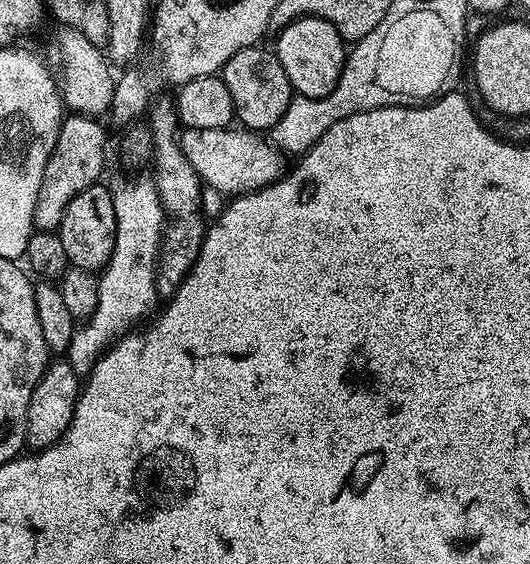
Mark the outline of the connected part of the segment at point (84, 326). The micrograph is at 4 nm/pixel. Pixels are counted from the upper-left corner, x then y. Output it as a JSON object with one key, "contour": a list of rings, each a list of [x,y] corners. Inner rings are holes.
{"contour":[[[153,180],[134,181],[127,189],[113,190],[114,210],[116,211],[116,231],[114,232],[114,250],[105,269],[98,277],[98,302],[96,311],[85,318],[75,328],[68,350],[68,360],[75,373],[89,374],[99,357],[110,348],[111,344],[123,336],[131,328],[133,321],[138,321],[156,302],[154,274],[158,268],[158,246],[164,232],[164,214],[158,201],[158,193],[154,190]]]}

